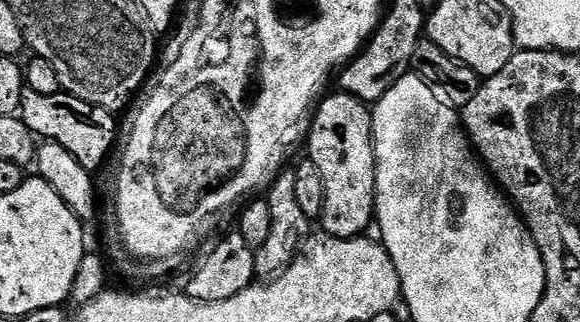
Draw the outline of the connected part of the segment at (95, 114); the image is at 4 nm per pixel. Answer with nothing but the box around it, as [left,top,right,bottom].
[19,90,117,173]

